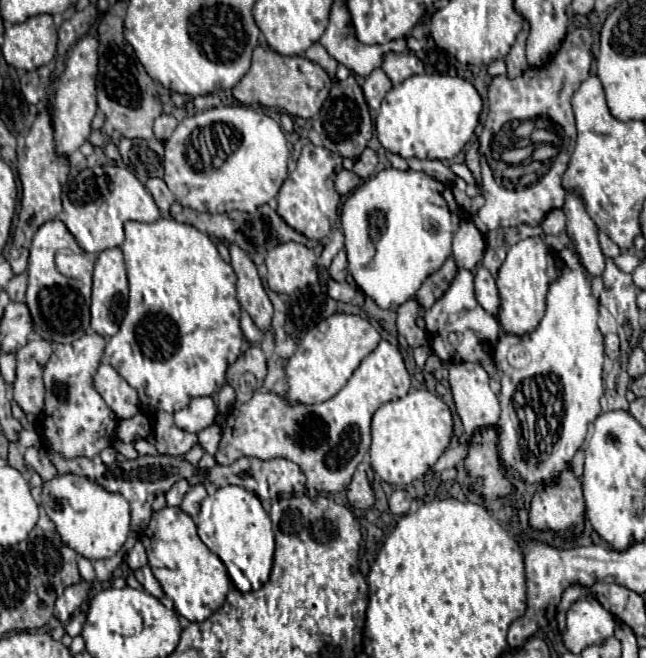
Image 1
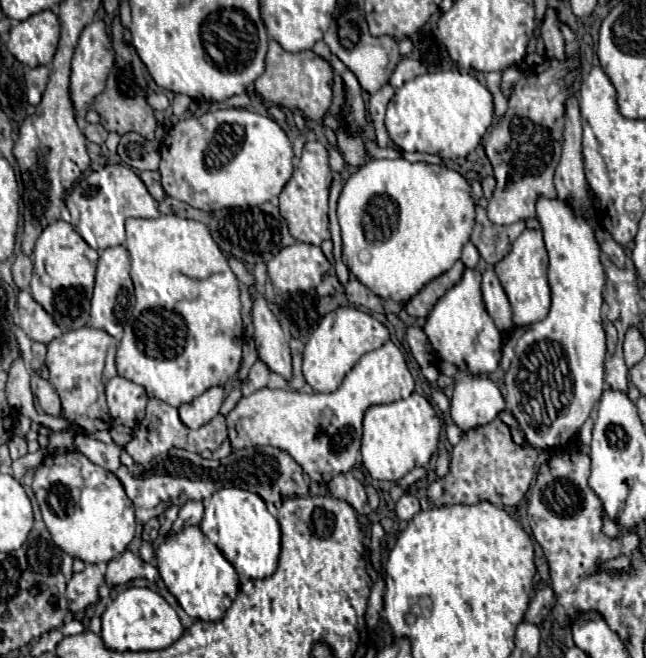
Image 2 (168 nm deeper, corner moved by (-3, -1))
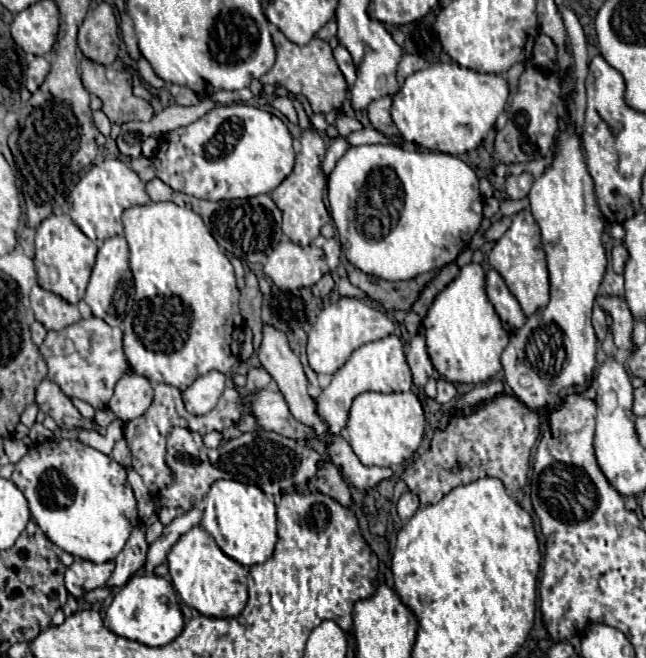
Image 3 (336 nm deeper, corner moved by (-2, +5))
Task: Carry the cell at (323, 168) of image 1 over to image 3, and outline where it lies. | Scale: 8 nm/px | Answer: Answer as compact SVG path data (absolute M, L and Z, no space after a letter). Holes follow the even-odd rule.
M306 129L300 139L300 151L296 155L296 165L294 171L272 191L272 199L282 209L284 221L282 221L282 231L298 245L308 245L312 239L320 235L320 227L324 223L330 223L330 213L326 211L324 205L324 187L326 187L326 177L322 173L322 159L326 153L326 143L318 135L316 129Z

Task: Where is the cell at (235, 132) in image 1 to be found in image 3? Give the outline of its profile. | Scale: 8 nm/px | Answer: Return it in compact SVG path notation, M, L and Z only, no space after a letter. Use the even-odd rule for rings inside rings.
M234 103L216 105L198 121L168 131L158 141L158 179L174 191L208 199L246 199L276 189L294 167L294 149L288 127L272 113Z

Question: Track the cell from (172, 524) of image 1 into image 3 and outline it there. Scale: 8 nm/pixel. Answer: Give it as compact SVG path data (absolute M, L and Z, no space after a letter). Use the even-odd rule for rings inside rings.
M192 527L176 541L172 551L168 553L168 569L172 585L182 597L182 601L188 607L200 611L202 615L236 617L246 605L248 593L244 581L240 580L249 574L249 567L240 565L228 555L224 555L216 541L202 527Z

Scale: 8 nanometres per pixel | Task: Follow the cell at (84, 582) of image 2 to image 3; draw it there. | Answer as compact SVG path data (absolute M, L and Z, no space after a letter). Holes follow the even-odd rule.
M76 559L64 574L64 585L70 595L76 599L84 597L84 591L92 591L96 587L104 587L110 573L114 571L112 563L92 563L86 559Z

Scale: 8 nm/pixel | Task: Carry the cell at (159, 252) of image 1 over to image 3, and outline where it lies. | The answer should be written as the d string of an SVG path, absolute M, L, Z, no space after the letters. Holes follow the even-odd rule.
M150 203L150 205L142 205L142 207L130 207L124 211L122 215L124 221L124 233L126 233L126 241L130 245L130 269L134 275L134 307L132 313L134 317L126 317L124 319L124 353L126 353L126 361L130 365L130 369L134 373L140 373L142 377L146 377L150 383L166 383L172 385L180 391L188 389L188 385L192 385L192 381L196 381L198 377L210 373L210 371L220 371L220 373L230 373L232 367L238 363L238 347L234 343L234 329L242 327L242 315L240 315L240 307L238 307L238 299L240 299L240 291L236 287L236 279L234 279L234 267L228 261L228 257L220 251L218 243L214 241L214 237L210 235L208 227L204 225L202 217L196 215L192 209L188 207L178 207L176 203Z

